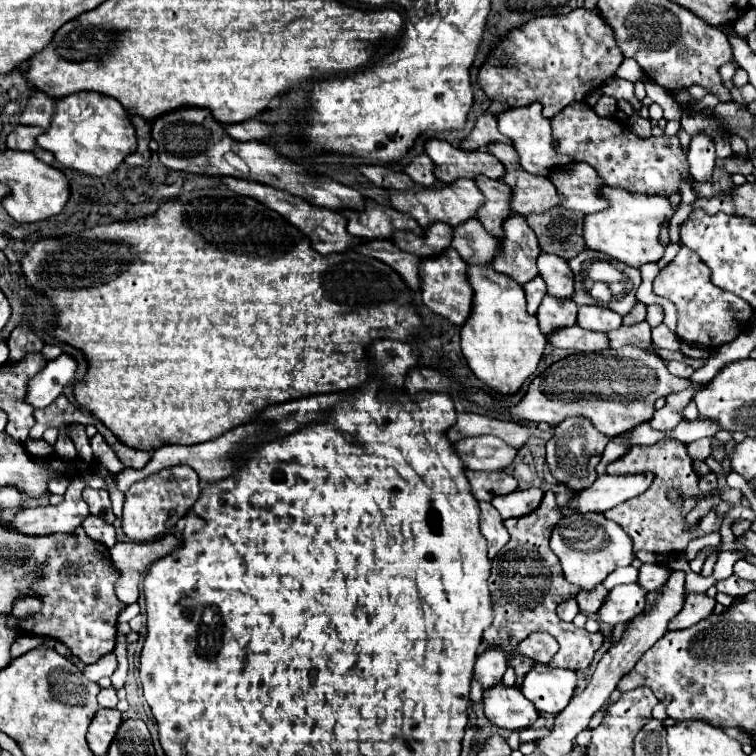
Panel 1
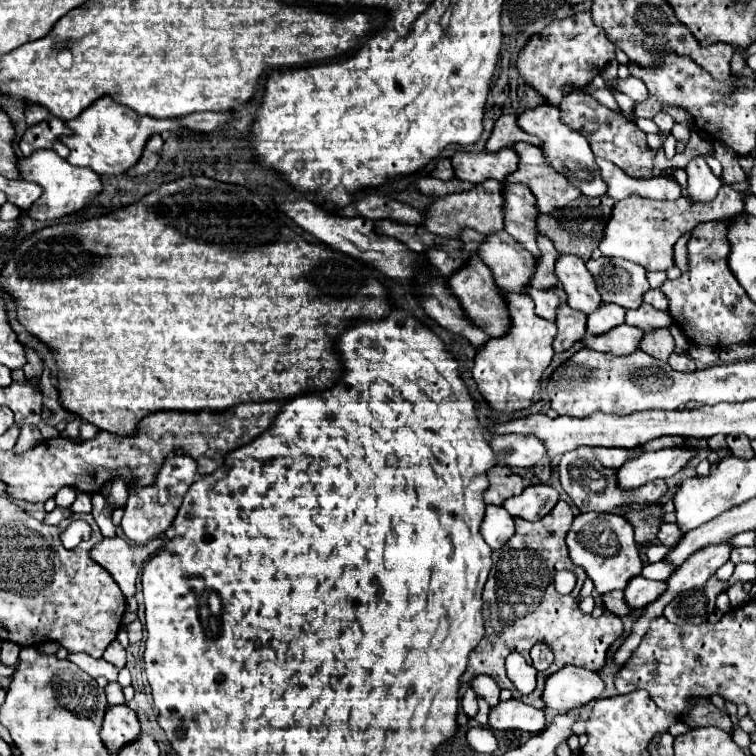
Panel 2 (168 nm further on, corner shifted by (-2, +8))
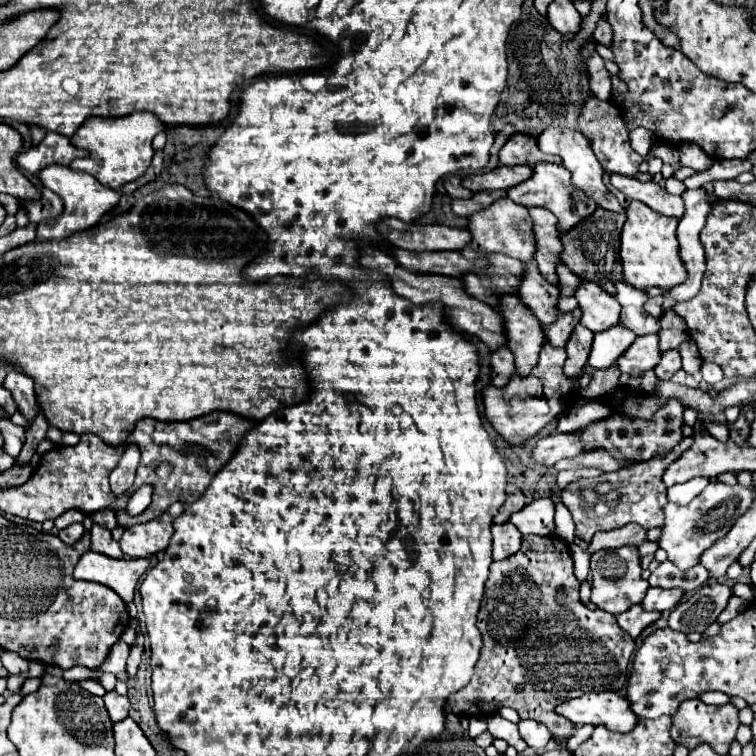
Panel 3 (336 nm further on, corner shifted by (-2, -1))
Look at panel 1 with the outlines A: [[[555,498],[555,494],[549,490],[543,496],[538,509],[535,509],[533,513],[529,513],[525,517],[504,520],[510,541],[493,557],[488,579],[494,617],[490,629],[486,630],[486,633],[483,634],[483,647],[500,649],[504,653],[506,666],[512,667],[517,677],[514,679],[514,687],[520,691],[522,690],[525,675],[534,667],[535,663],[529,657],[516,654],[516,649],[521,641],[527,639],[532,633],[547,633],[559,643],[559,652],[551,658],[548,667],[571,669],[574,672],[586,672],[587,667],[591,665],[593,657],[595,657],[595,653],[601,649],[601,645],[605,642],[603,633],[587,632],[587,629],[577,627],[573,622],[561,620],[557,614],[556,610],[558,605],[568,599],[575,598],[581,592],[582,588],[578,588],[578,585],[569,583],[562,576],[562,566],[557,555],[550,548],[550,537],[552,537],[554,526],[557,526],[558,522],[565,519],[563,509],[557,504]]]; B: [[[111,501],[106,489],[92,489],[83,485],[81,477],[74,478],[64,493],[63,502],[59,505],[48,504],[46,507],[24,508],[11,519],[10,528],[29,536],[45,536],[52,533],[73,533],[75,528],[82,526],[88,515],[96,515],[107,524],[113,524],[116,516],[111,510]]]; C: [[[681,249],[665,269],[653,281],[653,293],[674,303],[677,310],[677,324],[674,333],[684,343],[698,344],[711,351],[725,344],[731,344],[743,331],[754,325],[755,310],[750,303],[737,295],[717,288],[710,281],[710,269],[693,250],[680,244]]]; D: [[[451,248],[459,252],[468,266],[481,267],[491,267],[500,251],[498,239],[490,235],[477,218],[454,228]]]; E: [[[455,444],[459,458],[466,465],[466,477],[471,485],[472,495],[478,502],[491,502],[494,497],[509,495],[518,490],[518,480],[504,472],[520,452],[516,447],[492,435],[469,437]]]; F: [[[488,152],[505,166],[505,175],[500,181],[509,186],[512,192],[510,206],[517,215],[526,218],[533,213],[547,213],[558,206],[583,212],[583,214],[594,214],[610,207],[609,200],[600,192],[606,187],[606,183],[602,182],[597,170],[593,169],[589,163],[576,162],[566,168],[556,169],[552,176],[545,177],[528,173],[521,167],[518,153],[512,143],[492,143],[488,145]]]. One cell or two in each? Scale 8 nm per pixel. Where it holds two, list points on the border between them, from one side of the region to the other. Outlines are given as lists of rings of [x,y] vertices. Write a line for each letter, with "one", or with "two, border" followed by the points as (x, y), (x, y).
A: one
B: two, border (83, 485), (81, 496), (88, 506), (90, 514)
C: one
D: one
E: two, border (467, 469), (479, 471), (501, 470), (503, 472)
F: two, border (549, 177), (558, 193), (560, 205)

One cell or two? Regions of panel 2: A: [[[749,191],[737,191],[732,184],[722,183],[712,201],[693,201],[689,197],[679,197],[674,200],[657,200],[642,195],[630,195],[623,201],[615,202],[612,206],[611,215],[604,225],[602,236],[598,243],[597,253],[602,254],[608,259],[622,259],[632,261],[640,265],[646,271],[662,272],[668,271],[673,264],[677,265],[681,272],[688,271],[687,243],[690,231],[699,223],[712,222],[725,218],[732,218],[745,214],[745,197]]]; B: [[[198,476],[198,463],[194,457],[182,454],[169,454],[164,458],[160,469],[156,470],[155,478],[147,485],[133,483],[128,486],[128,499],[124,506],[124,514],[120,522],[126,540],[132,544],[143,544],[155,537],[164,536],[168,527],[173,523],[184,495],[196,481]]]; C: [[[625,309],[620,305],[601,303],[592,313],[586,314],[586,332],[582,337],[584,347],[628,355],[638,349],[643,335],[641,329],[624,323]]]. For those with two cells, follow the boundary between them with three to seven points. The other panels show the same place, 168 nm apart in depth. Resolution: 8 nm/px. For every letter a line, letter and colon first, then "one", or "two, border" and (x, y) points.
A: two, border (689, 233), (686, 232), (673, 245), (674, 263)
B: one
C: two, border (623, 323), (598, 334), (586, 332)

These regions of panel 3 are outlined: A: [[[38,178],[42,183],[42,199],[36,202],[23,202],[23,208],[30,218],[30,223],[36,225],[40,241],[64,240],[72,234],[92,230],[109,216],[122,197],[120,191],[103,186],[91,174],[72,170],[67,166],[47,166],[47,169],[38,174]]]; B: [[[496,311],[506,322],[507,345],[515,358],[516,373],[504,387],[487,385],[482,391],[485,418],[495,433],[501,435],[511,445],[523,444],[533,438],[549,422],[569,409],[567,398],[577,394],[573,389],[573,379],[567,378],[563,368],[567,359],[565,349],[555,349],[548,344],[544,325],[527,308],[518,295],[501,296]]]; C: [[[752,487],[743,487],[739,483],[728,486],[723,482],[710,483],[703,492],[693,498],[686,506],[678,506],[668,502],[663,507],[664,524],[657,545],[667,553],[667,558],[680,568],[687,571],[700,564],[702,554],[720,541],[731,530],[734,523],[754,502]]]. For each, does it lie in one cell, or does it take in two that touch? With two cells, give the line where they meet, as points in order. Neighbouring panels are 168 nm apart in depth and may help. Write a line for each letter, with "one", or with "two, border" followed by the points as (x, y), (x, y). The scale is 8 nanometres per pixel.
A: two, border (41, 188), (46, 187), (56, 193), (62, 199), (63, 209), (58, 216), (36, 225)
B: two, border (547, 343), (542, 346), (537, 363), (529, 375), (522, 376), (518, 372), (516, 373)
C: one

